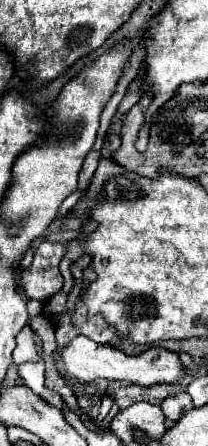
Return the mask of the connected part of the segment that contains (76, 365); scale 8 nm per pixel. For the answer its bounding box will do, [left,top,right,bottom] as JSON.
[52,336,186,388]

